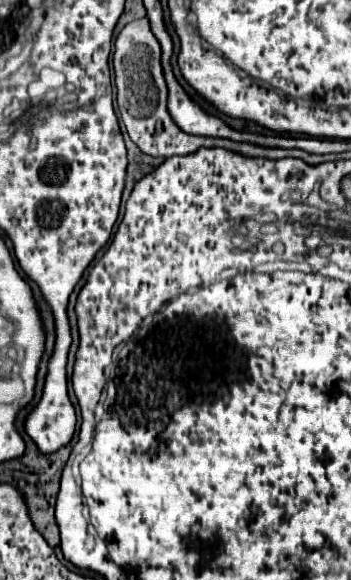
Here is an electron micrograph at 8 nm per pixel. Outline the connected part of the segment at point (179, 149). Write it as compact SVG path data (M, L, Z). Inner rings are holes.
M148 17L128 23L116 37L114 75L118 87L118 109L130 139L152 157L174 157L196 151L198 147L220 147L220 137L196 137L180 131L168 113L168 87L160 65L160 43L152 33Z

